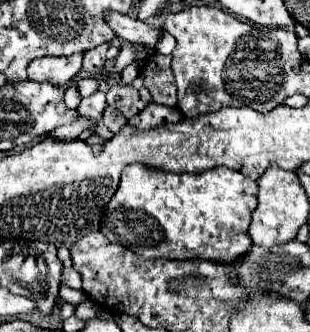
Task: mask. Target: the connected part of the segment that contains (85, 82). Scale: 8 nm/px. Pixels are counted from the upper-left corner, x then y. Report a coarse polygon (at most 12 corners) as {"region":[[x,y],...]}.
{"region":[[83,78],[77,82],[79,96],[97,92],[97,80]]}

